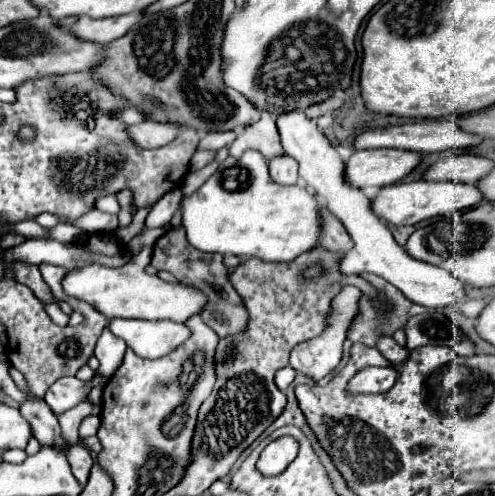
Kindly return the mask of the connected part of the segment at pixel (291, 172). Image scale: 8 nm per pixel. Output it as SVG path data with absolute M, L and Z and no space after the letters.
M279 155L269 159L269 173L273 177L273 181L281 183L281 185L291 185L297 183L297 161L289 155Z

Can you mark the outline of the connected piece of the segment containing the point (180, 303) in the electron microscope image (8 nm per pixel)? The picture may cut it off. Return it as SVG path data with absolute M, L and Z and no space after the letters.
M146 246L123 267L111 269L103 265L87 265L83 269L69 271L63 279L63 289L67 295L91 303L105 317L125 317L125 319L173 319L187 321L193 315L199 315L207 305L207 297L197 287L185 283L167 283L157 275L147 275L145 265L151 261L153 247Z

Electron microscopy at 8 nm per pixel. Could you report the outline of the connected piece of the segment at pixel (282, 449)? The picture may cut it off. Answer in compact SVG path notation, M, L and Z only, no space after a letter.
M279 437L271 441L257 461L257 469L265 475L277 475L283 473L283 469L297 457L299 453L299 441L295 437Z

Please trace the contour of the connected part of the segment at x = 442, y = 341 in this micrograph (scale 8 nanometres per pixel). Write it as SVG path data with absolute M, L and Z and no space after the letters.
M441 311L409 317L403 329L407 335L409 351L423 347L423 345L447 345L461 357L469 357L477 353L475 345Z

